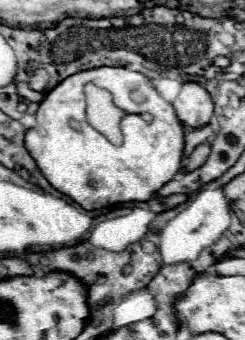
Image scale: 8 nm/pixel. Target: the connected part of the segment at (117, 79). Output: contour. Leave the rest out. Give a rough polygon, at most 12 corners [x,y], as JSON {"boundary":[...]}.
{"boundary":[[126,67],[74,73],[24,137],[40,173],[86,211],[152,199],[180,171],[182,127],[86,123],[86,83],[116,107],[166,103]]}

